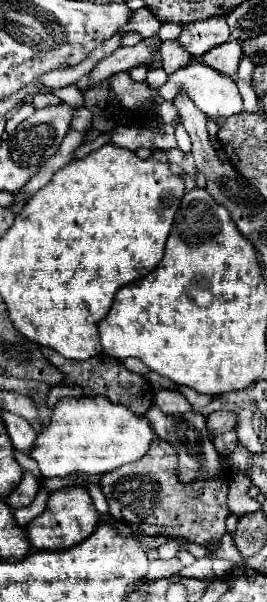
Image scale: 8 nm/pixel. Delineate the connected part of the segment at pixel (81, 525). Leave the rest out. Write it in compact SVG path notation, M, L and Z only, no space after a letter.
M68 486L54 490L50 494L46 510L26 526L26 534L30 544L38 550L62 550L80 544L88 534L92 534L96 524L98 524L98 512L92 504L88 490L82 486Z

